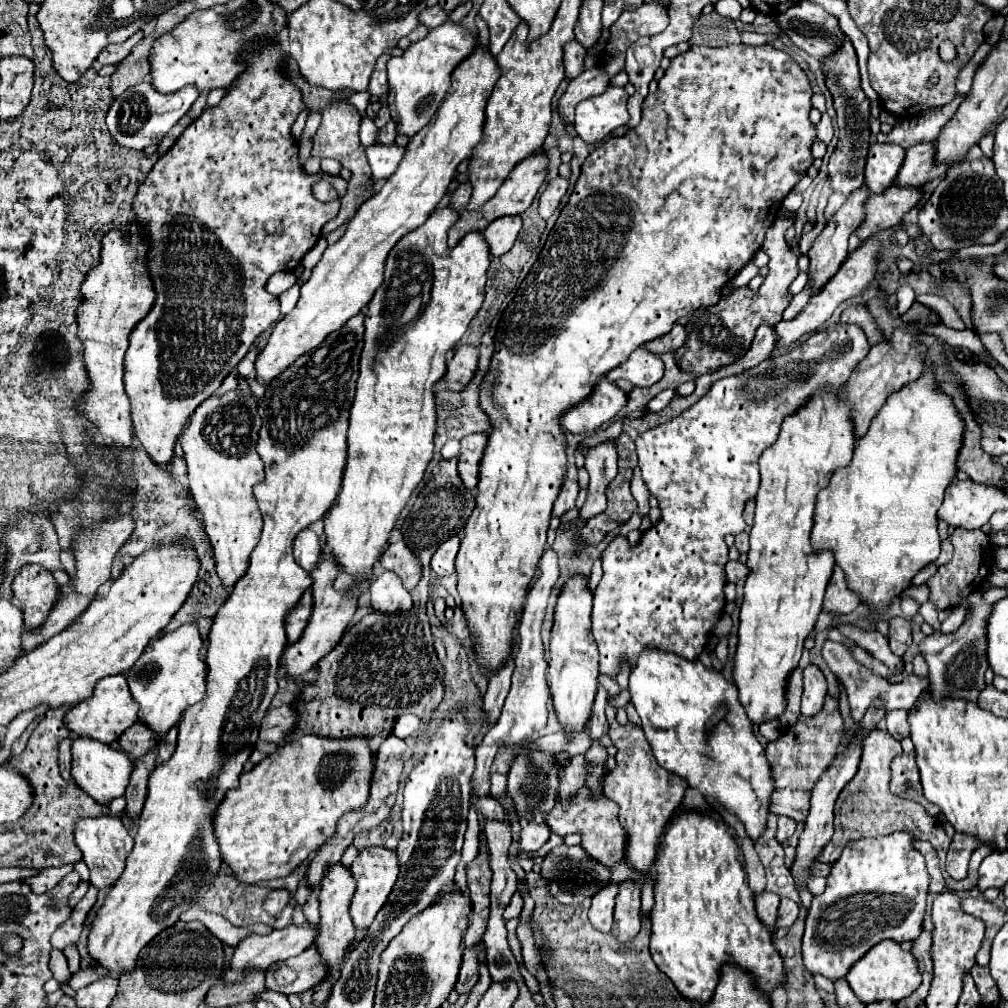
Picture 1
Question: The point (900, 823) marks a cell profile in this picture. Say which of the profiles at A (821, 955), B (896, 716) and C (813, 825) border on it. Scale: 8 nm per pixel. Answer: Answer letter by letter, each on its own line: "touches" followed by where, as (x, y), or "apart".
A: touches (873, 837)
B: touches (892, 735)
C: touches (838, 796)

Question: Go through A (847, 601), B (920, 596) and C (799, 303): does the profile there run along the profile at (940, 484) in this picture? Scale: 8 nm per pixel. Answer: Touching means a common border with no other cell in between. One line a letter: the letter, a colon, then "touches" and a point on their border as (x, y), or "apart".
A: touches (847, 583)
B: touches (904, 590)
C: apart

